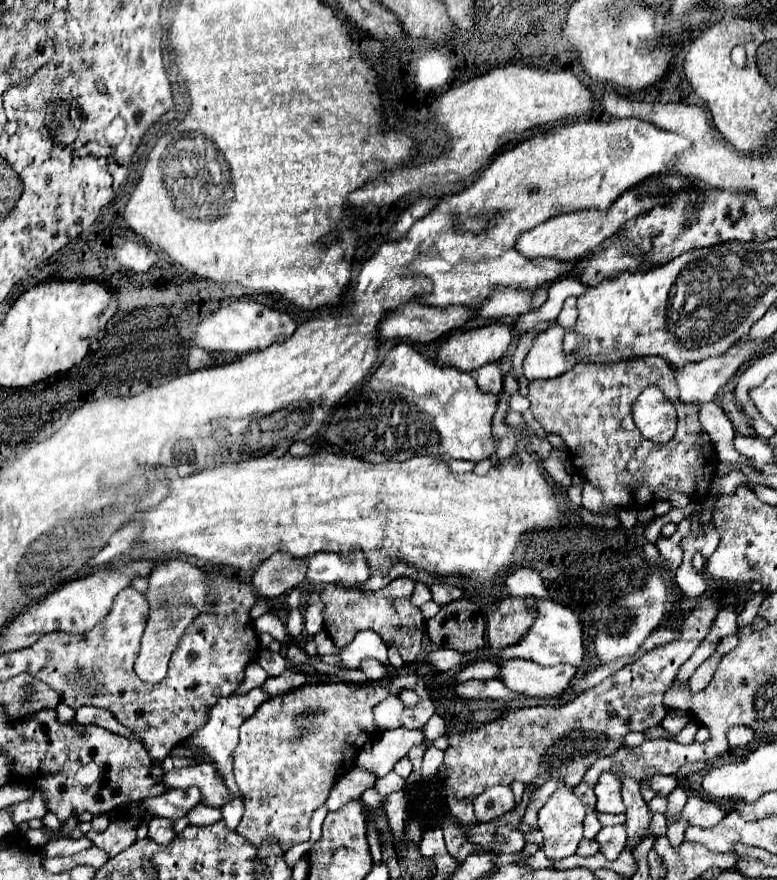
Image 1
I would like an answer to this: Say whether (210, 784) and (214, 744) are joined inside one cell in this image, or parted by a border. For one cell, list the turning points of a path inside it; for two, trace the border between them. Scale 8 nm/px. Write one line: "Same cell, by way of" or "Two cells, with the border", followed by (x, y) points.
Two cells, with the border (199, 759), (207, 760), (209, 764), (213, 764), (216, 768), (217, 776), (221, 777), (229, 792)

